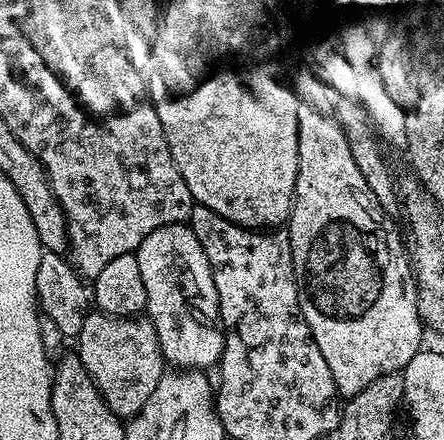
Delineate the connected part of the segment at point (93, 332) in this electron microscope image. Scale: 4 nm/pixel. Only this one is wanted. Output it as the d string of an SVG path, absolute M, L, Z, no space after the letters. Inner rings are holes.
M91 310L86 313L84 326L80 326L76 344L76 354L84 362L84 370L88 370L112 414L132 417L152 398L152 390L156 390L164 374L164 361L150 319L110 316L107 312Z

